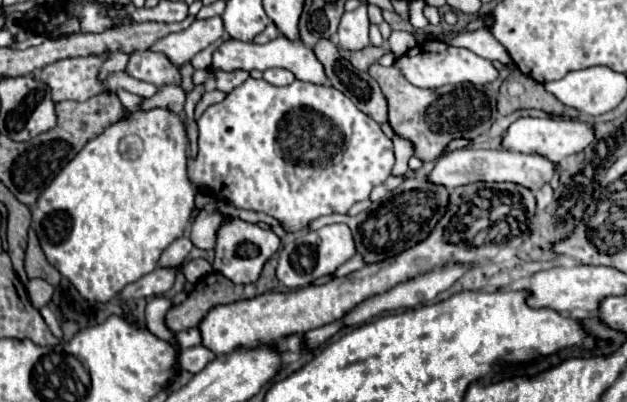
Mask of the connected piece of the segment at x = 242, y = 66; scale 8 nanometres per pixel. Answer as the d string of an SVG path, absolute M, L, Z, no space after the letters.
M283 36L267 42L267 44L255 44L255 42L237 42L233 38L225 40L215 52L213 52L213 60L211 60L211 68L213 70L221 70L221 72L233 72L233 70L269 70L269 68L285 68L291 70L295 74L297 80L303 82L313 82L313 84L325 84L327 76L323 72L321 62L315 58L313 50L307 48L303 42L291 42Z

